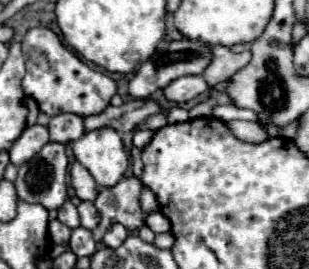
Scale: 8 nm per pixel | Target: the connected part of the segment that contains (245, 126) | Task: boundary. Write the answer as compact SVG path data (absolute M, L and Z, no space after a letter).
M228 121L226 125L228 125L230 133L234 137L238 137L240 141L262 143L262 141L268 139L268 133L260 123L254 123L254 121Z

